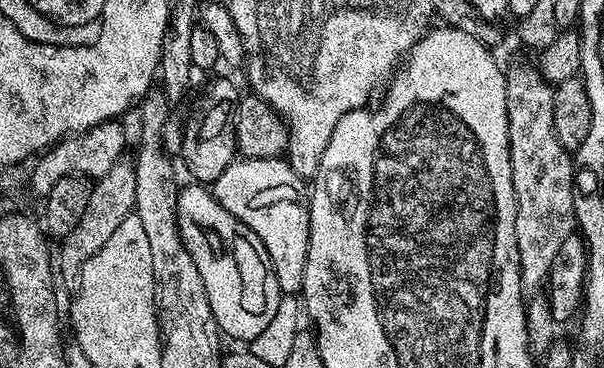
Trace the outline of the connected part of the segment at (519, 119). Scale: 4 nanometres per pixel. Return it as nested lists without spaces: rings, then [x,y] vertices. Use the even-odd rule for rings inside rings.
[[[515,63],[505,71],[507,84],[507,112],[509,113],[509,157],[513,169],[513,189],[517,201],[517,253],[521,261],[521,281],[527,293],[544,290],[553,257],[561,250],[565,237],[576,234],[575,222],[575,160],[572,152],[566,151],[557,141],[553,129],[553,97],[555,87],[543,77],[543,72],[527,63]]]

